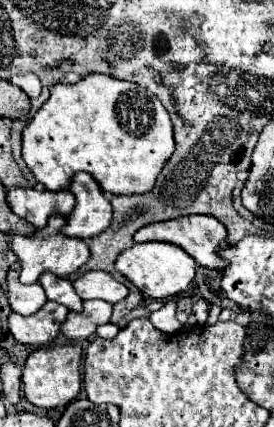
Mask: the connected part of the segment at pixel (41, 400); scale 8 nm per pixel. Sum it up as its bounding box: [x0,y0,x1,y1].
[22,345,82,409]

